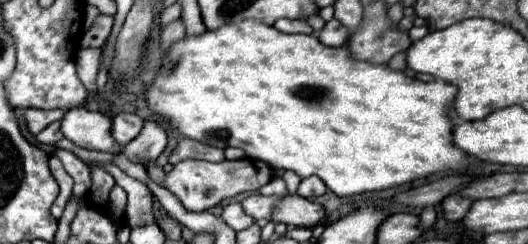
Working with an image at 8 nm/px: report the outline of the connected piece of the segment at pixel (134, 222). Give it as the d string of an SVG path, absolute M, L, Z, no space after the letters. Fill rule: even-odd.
M100 164L102 168L108 168L108 172L114 176L116 184L122 186L128 194L128 204L126 204L126 224L130 228L138 228L144 224L154 222L154 212L152 212L152 192L138 180L130 178L124 174L116 164Z

